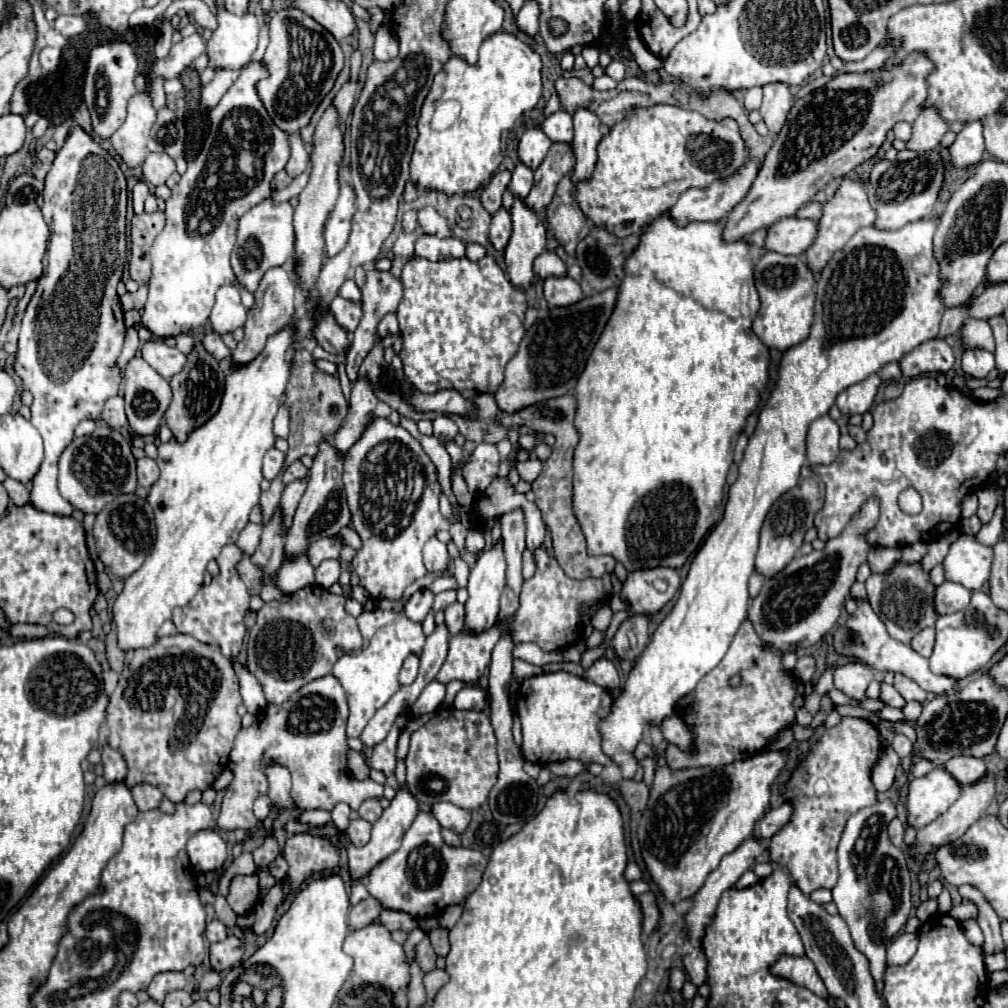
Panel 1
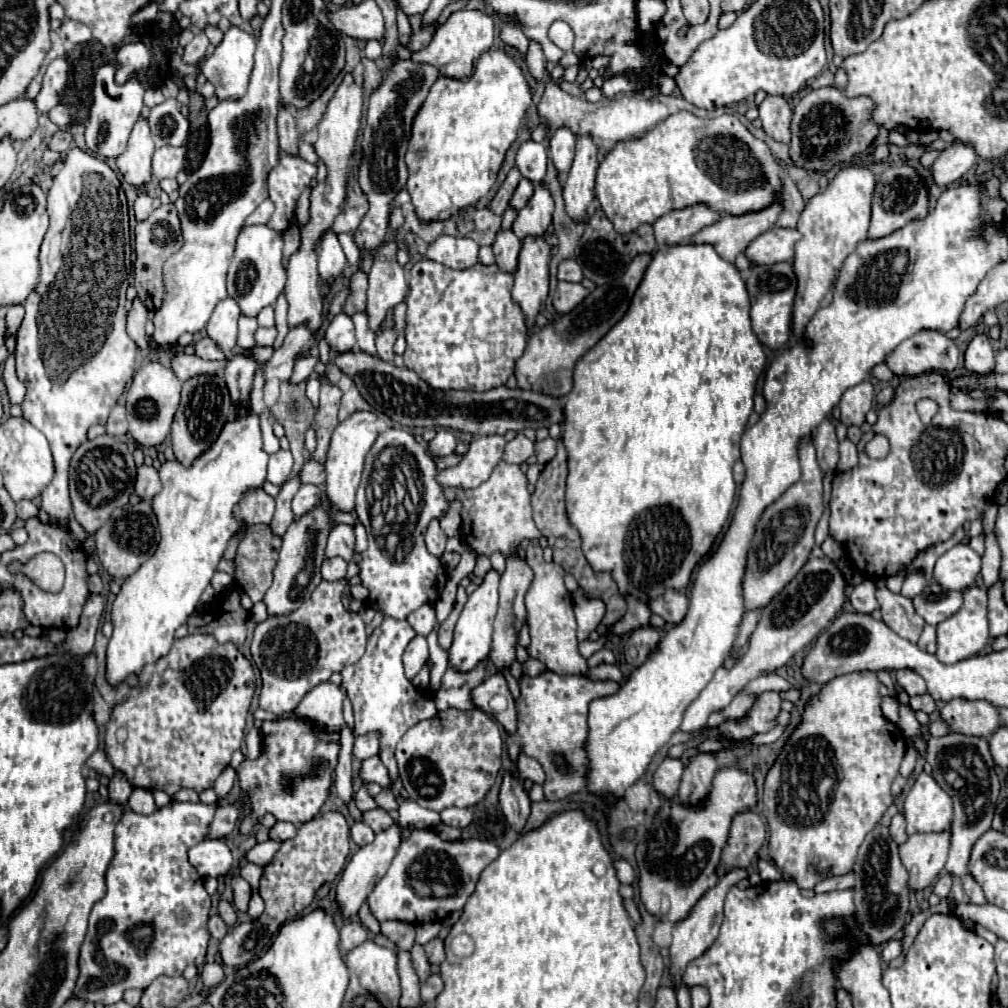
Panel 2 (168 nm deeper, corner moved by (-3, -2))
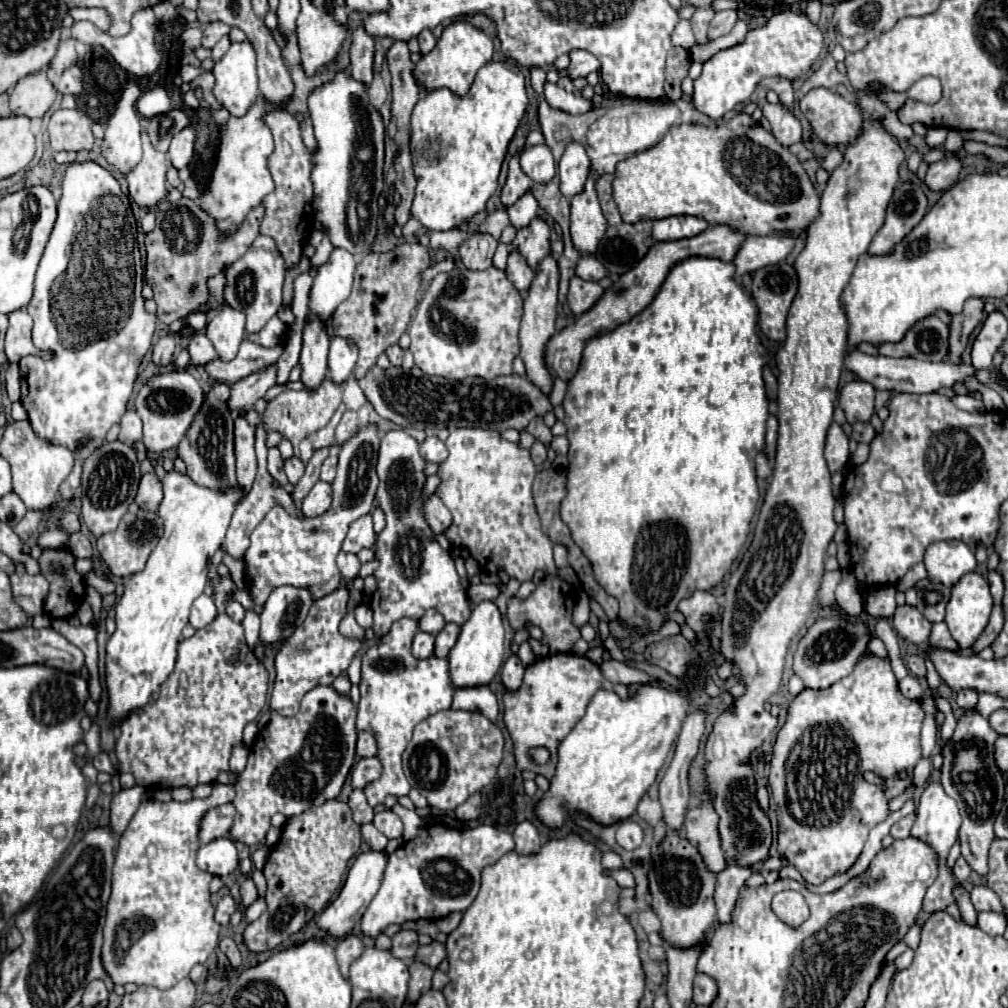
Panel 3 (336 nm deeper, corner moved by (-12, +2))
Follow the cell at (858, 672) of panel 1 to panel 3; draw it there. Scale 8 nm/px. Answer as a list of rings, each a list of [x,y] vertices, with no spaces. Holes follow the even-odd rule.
[[[866,655],[862,657],[862,663],[856,663],[854,671],[840,679],[838,683],[834,683],[832,687],[828,689],[804,689],[802,693],[798,693],[792,703],[788,705],[788,713],[786,713],[786,723],[782,725],[782,729],[778,731],[778,737],[776,737],[776,743],[774,743],[774,757],[772,757],[772,769],[770,769],[770,789],[772,789],[772,799],[776,799],[776,805],[778,805],[778,853],[782,859],[786,859],[790,865],[794,865],[800,875],[812,883],[812,885],[820,885],[824,883],[826,879],[838,875],[838,873],[844,873],[848,871],[854,861],[858,859],[858,855],[862,853],[862,847],[868,839],[868,831],[878,825],[880,821],[884,821],[888,817],[888,805],[892,797],[896,795],[902,795],[910,785],[912,785],[912,771],[914,771],[914,765],[920,761],[922,757],[922,747],[920,747],[920,729],[922,729],[922,721],[924,721],[926,713],[920,705],[918,699],[908,699],[900,693],[898,689],[898,679],[894,677],[892,673],[892,667],[890,667],[890,659],[882,659],[882,657],[876,657],[876,655]],[[882,769],[882,777],[888,781],[888,791],[880,791],[876,785],[868,783],[864,779],[864,771],[878,771]],[[898,771],[908,771],[908,779],[896,779],[896,773]]]

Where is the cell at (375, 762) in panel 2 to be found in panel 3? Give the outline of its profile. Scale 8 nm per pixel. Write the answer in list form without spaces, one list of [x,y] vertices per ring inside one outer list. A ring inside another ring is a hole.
[[[376,757],[360,759],[356,763],[356,767],[352,767],[352,787],[364,789],[368,783],[378,779],[380,773],[382,773],[382,763]]]

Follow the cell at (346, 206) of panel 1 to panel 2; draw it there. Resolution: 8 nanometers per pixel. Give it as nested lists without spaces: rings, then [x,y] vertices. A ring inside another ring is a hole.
[[[327,231],[321,241],[321,251],[319,251],[319,267],[317,267],[319,277],[333,281],[335,277],[339,277],[343,273],[345,265],[347,265],[347,259],[345,259],[343,247],[337,239],[337,233]]]

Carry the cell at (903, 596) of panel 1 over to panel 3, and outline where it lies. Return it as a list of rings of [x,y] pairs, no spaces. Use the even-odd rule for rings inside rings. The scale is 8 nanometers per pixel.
[[[902,605],[896,609],[892,625],[902,639],[916,645],[928,641],[930,629],[932,629],[932,623],[916,607],[908,607],[908,605]]]

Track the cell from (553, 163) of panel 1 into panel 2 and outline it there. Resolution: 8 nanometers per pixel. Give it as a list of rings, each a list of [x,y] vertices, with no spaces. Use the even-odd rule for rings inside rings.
[[[539,183],[535,187],[533,197],[529,203],[519,211],[515,223],[513,223],[513,233],[523,239],[527,235],[543,235],[547,227],[551,225],[551,215],[553,215],[555,203],[551,199],[549,187],[545,183]]]

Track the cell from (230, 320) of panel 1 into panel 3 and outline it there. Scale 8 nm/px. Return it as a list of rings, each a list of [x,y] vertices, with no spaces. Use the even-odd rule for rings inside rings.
[[[222,307],[218,315],[214,315],[206,327],[206,337],[212,341],[218,357],[222,361],[234,359],[238,353],[238,345],[244,339],[244,315],[242,311]]]

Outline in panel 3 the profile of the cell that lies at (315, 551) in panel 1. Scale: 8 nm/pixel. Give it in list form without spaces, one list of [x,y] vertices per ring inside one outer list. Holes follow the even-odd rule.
[[[364,515],[350,525],[342,551],[358,553],[364,547],[374,547],[374,543],[376,543],[376,533],[372,531],[372,515]]]

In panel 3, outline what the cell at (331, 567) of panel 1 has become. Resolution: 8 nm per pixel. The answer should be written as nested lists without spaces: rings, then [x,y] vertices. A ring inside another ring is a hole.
[[[340,551],[338,557],[336,557],[336,563],[338,563],[338,569],[340,569],[340,573],[342,573],[342,577],[344,577],[346,581],[352,581],[352,579],[358,577],[360,561],[358,561],[358,557],[356,557],[354,553],[344,553],[344,551]]]

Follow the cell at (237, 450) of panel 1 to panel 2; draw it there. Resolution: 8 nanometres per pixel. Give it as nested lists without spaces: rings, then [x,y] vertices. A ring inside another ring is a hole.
[[[241,405],[241,407],[237,409],[233,421],[231,421],[231,423],[225,423],[225,427],[221,429],[221,435],[213,441],[213,447],[209,447],[207,451],[203,451],[203,453],[201,453],[201,455],[191,463],[191,467],[185,467],[185,465],[181,465],[179,461],[165,461],[165,463],[161,465],[159,475],[161,475],[163,489],[161,489],[161,493],[157,493],[157,495],[153,497],[153,511],[155,511],[155,515],[157,515],[157,523],[159,523],[159,531],[161,531],[161,541],[159,541],[159,547],[157,547],[155,555],[149,557],[149,561],[145,561],[145,563],[139,567],[139,571],[135,571],[131,577],[125,579],[125,583],[121,585],[119,595],[117,595],[115,601],[113,601],[111,621],[113,621],[115,631],[113,631],[113,637],[111,637],[109,647],[107,647],[107,681],[109,681],[111,685],[119,685],[121,681],[125,681],[125,677],[127,677],[129,673],[139,673],[141,667],[143,667],[145,663],[157,661],[159,657],[163,657],[163,655],[169,653],[171,643],[173,643],[173,633],[175,633],[175,629],[181,627],[181,625],[185,623],[185,619],[187,619],[187,617],[197,609],[197,605],[199,605],[199,597],[201,597],[203,589],[209,585],[209,581],[211,581],[211,577],[213,577],[213,573],[215,573],[215,567],[219,565],[219,561],[221,561],[221,557],[223,557],[223,553],[225,553],[225,549],[227,549],[229,539],[233,537],[233,533],[235,533],[235,531],[239,529],[239,525],[241,525],[239,519],[237,519],[237,515],[235,515],[235,507],[237,507],[237,503],[245,497],[247,491],[257,489],[257,487],[261,487],[261,485],[265,483],[265,467],[267,467],[267,459],[269,459],[269,455],[263,451],[263,441],[261,441],[259,415],[255,415],[251,409],[247,409],[245,405]]]

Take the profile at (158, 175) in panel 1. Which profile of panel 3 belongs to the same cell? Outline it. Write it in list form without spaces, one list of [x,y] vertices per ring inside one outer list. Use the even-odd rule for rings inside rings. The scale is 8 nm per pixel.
[[[184,127],[178,135],[174,135],[168,149],[168,157],[176,169],[182,169],[190,163],[192,155],[194,155],[194,129]]]

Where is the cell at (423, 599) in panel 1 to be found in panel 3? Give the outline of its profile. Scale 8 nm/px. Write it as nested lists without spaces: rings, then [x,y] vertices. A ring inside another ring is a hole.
[[[430,609],[430,611],[426,611],[424,613],[424,617],[420,619],[420,629],[422,631],[426,631],[426,633],[432,633],[432,635],[436,635],[444,625],[446,625],[446,621],[444,621],[444,617],[436,611],[436,609]]]

